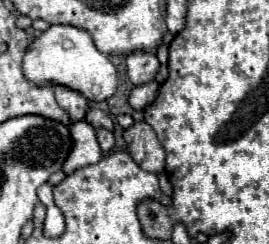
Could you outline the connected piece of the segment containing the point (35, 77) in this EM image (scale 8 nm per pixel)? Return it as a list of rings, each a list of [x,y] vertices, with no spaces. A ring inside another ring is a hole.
[[[52,25],[48,31],[36,37],[24,57],[22,69],[30,83],[36,83],[36,85],[64,83],[66,87],[80,91],[90,101],[106,101],[108,97],[114,95],[118,85],[116,69],[110,63],[108,55],[100,53],[94,47],[92,37],[84,29],[78,29],[72,25]],[[94,85],[96,85],[96,97],[92,89]]]

